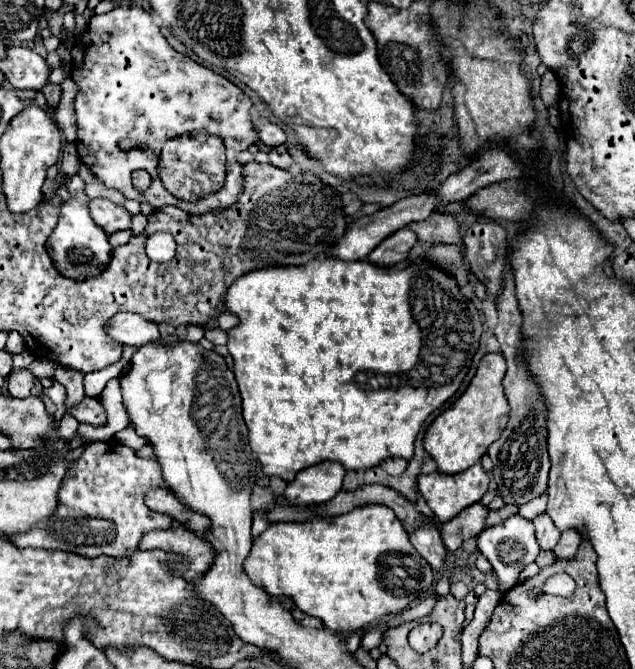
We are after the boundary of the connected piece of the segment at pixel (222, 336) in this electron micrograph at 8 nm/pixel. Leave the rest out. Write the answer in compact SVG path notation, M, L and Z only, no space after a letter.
M207 328L205 330L205 338L211 344L227 344L227 334L221 328Z

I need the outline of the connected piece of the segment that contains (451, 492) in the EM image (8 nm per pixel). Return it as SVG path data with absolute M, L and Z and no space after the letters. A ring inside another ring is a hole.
M481 462L459 474L421 474L417 478L417 488L439 522L455 518L467 506L479 502L487 492L489 476Z

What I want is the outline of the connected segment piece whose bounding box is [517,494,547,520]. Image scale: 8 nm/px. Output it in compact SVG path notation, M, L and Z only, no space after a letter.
M547 494L539 496L539 500L531 500L525 506L521 506L517 510L517 514L523 516L523 518L527 518L527 520L533 520L533 516L539 516L539 514L545 512L545 506L547 506Z

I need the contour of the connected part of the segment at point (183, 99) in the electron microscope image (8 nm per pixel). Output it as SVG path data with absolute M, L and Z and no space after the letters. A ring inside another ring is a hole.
M129 6L129 8L115 8L107 14L101 16L93 16L87 24L87 30L75 38L75 56L81 54L81 60L73 60L73 74L71 78L79 84L79 92L75 96L75 118L77 118L77 152L81 162L107 186L107 188L115 188L119 190L125 198L135 198L137 202L149 202L153 208L161 208L167 204L175 204L187 212L193 214L203 214L207 210L213 208L227 208L231 204L235 204L235 198L241 194L241 184L243 184L243 176L241 176L241 166L235 162L239 152L245 152L251 144L257 142L257 134L253 132L253 124L251 124L251 116L249 116L249 108L251 108L251 98L237 88L233 82L229 82L225 76L215 74L213 70L193 62L191 58L179 54L177 50L173 50L169 46L169 42L163 38L161 30L153 24L149 12L145 12L143 8L137 6ZM109 32L111 38L109 42L101 42L101 34ZM137 82L147 82L147 86L143 86L143 98L147 98L145 102L137 102ZM191 130L207 130L211 134L217 134L223 138L225 148L227 148L227 176L225 176L225 184L219 192L209 194L207 196L207 210L199 208L203 204L195 202L191 206L185 206L183 200L177 200L173 194L169 194L159 176L157 176L157 162L159 162L159 152L161 146L171 140L177 138L181 134L187 134ZM123 138L133 138L137 142L151 142L153 148L149 150L121 150L119 142ZM133 170L147 170L151 174L151 186L145 194L137 192L133 188L131 182L131 172Z

